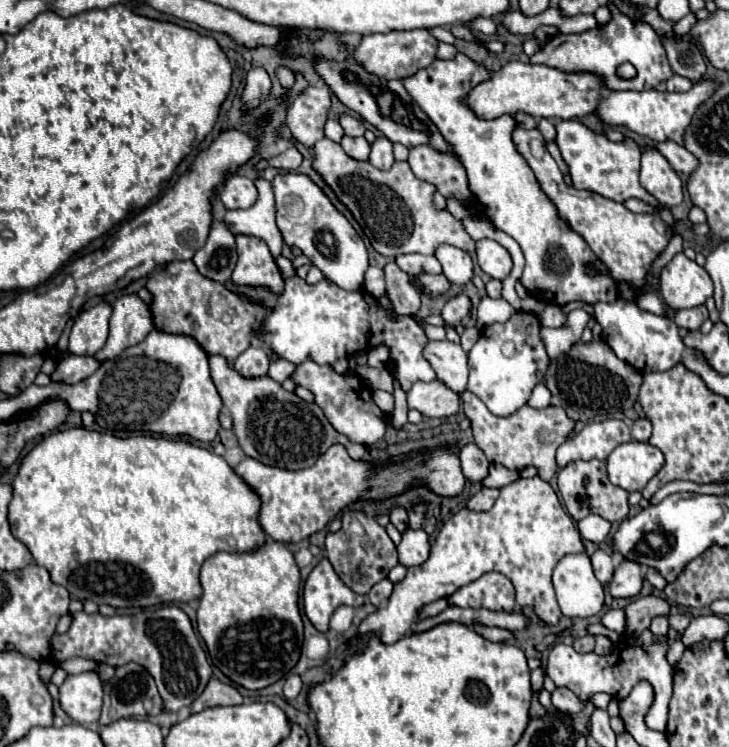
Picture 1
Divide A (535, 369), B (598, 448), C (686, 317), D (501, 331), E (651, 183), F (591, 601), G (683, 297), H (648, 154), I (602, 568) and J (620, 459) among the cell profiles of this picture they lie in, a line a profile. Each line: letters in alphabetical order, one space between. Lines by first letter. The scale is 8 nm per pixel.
A D
B
C
E H
F
G
I
J

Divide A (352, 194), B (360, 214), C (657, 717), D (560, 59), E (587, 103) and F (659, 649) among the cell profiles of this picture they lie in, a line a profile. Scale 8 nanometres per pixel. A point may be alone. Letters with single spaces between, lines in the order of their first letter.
A B
C F
D
E

